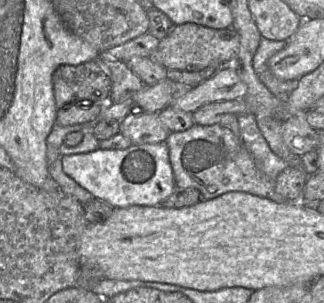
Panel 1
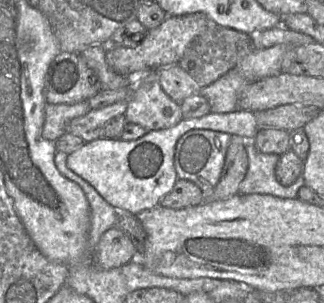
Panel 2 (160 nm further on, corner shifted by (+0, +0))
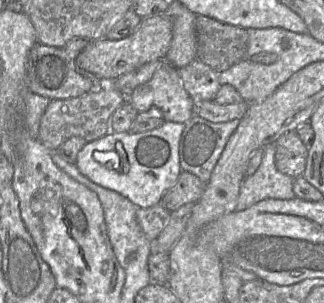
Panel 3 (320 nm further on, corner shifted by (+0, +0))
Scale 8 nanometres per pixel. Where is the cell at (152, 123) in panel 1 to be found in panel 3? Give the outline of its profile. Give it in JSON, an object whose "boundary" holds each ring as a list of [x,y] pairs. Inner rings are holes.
{"boundary":[[[163,61],[150,80],[126,95],[138,113],[156,107],[165,122],[185,123],[193,117],[193,99],[185,90],[178,69],[167,61]]]}

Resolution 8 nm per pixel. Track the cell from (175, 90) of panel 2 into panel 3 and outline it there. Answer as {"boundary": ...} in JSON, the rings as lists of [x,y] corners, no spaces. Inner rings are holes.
{"boundary":[[[199,60],[178,69],[183,86],[193,100],[214,100],[221,84],[219,73]]]}

